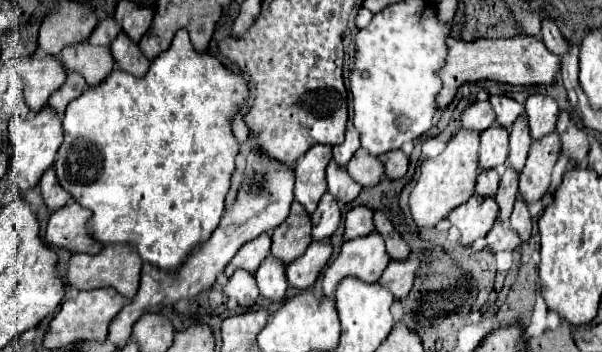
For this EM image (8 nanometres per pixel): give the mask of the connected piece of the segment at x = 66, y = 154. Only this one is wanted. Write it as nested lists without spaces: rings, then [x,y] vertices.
[[[180,30],[174,36],[172,46],[152,60],[152,66],[144,78],[134,78],[132,74],[114,70],[100,86],[84,90],[80,98],[70,102],[70,106],[64,112],[64,120],[62,120],[64,142],[58,150],[54,168],[56,168],[56,176],[58,176],[58,182],[62,184],[62,188],[66,188],[66,192],[70,192],[70,196],[80,206],[92,210],[92,218],[88,220],[88,236],[100,244],[130,244],[136,248],[138,256],[144,262],[150,262],[152,266],[156,266],[160,270],[168,270],[168,272],[180,270],[184,260],[194,252],[194,248],[198,248],[198,244],[206,242],[212,236],[212,232],[216,230],[216,226],[222,218],[224,198],[230,190],[230,176],[234,172],[234,158],[238,154],[238,142],[232,134],[230,118],[238,112],[238,104],[242,104],[246,96],[248,96],[246,82],[240,76],[234,76],[230,70],[226,70],[216,58],[212,58],[208,54],[196,54],[196,50],[192,48],[192,44],[188,40],[188,32]]]

